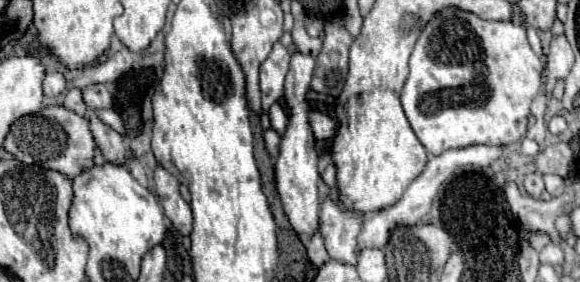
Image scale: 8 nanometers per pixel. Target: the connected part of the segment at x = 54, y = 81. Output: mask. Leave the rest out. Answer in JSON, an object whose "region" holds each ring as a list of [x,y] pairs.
{"region":[[[62,72],[46,76],[46,96],[58,96],[64,90],[66,90],[66,76]]]}

